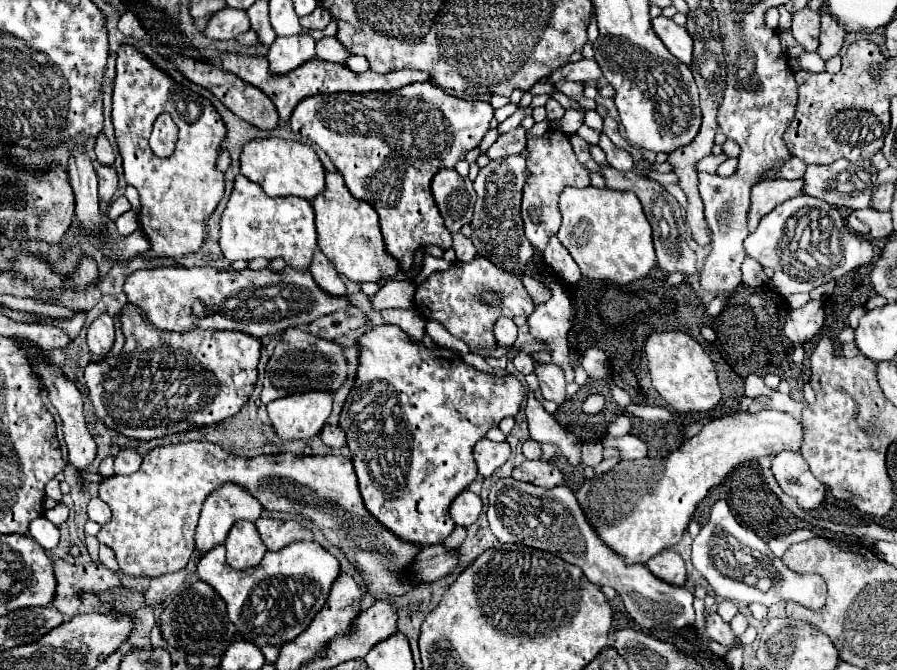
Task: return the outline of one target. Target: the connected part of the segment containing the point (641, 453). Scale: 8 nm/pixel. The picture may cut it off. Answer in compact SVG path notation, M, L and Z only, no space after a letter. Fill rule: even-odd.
M625 435L621 439L613 439L613 441L605 441L605 447L617 447L623 455L623 459L641 459L641 457L647 457L649 451L647 451L647 445L635 437L635 435Z

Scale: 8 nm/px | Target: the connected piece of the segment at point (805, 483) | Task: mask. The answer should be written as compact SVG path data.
M793 451L775 455L771 471L781 489L791 495L803 509L817 509L825 499L825 485L809 471L805 459Z

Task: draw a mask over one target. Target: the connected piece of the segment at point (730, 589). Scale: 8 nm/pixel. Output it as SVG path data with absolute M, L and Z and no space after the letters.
M725 501L713 505L709 521L693 539L691 563L725 601L763 603L767 607L779 601L797 601L811 609L819 609L825 603L823 579L819 575L797 575L789 571L783 561L771 553L763 539L737 523Z

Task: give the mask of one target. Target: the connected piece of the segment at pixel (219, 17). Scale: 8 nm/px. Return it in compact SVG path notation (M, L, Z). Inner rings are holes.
M225 7L211 17L211 21L203 33L211 39L233 39L235 35L243 35L249 29L251 29L251 23L249 23L249 17L245 11Z

